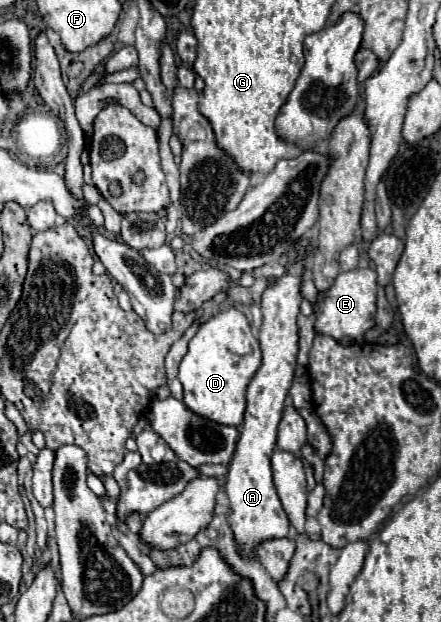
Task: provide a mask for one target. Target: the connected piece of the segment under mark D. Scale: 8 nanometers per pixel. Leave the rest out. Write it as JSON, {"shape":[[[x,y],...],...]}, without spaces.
{"shape":[[[226,309],[200,325],[180,363],[178,379],[184,385],[184,403],[190,411],[214,423],[240,427],[246,411],[246,387],[262,363],[258,339],[238,309]]]}

